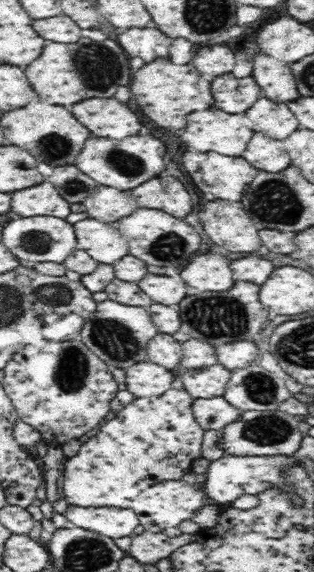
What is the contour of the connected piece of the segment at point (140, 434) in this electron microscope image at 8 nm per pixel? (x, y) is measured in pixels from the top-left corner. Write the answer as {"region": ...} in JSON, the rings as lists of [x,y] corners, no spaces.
{"region":[[[170,388],[162,395],[148,397],[134,398],[126,407],[121,408],[117,412],[116,417],[108,420],[101,425],[101,431],[96,433],[94,437],[90,437],[85,443],[80,446],[78,453],[68,458],[62,470],[59,479],[60,495],[66,499],[64,503],[76,507],[115,507],[115,508],[128,508],[132,499],[135,499],[146,488],[152,487],[153,484],[168,481],[170,479],[182,479],[182,475],[192,467],[192,461],[200,457],[200,447],[202,447],[202,437],[204,436],[204,429],[195,421],[194,414],[192,413],[192,401],[194,398],[184,389],[177,390]]]}

